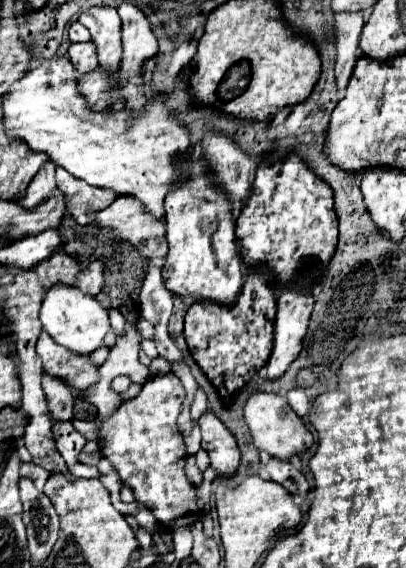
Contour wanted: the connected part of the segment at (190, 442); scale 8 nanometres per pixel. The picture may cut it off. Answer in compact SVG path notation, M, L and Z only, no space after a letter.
M193 420L193 430L189 436L185 436L185 446L189 454L195 454L199 450L199 442L201 442L201 432L199 432L199 424Z

